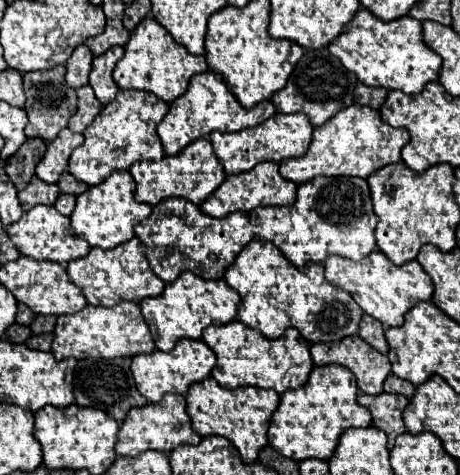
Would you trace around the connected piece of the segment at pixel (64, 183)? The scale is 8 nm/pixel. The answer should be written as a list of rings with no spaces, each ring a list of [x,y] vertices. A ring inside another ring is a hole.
[[[68,171],[60,177],[58,187],[60,187],[60,193],[74,193],[74,195],[82,195],[82,193],[88,189],[86,183],[78,181],[78,179],[76,179],[74,175],[70,175]]]

